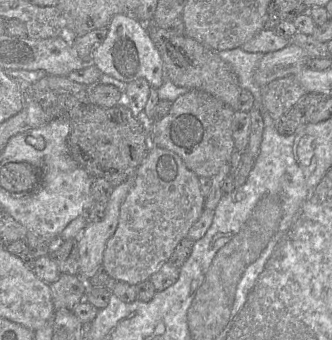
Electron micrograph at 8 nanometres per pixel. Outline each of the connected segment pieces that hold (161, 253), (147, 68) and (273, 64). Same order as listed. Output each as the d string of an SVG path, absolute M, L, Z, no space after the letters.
M152 147L135 172L134 184L120 208L118 226L107 241L103 256L103 268L118 282L138 285L150 277L165 262L169 261L178 243L187 237L194 223L205 209L199 177L190 171L176 153L160 147Z
M116 14L110 20L107 29L106 38L92 51L91 63L103 74L122 82L129 83L144 78L151 87L158 89L164 82L164 64L146 25L132 14Z
M290 43L281 50L264 54L254 73L254 80L260 87L264 87L276 79L295 76L307 67L308 60L302 48Z

